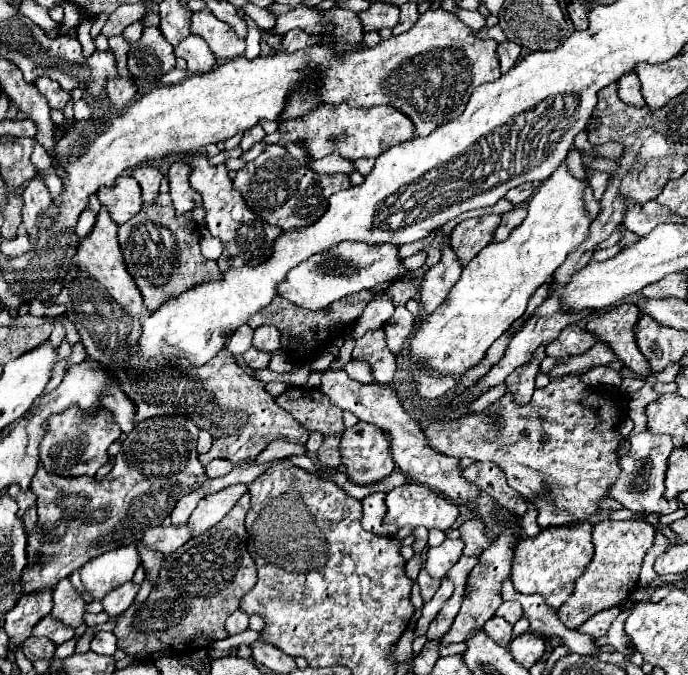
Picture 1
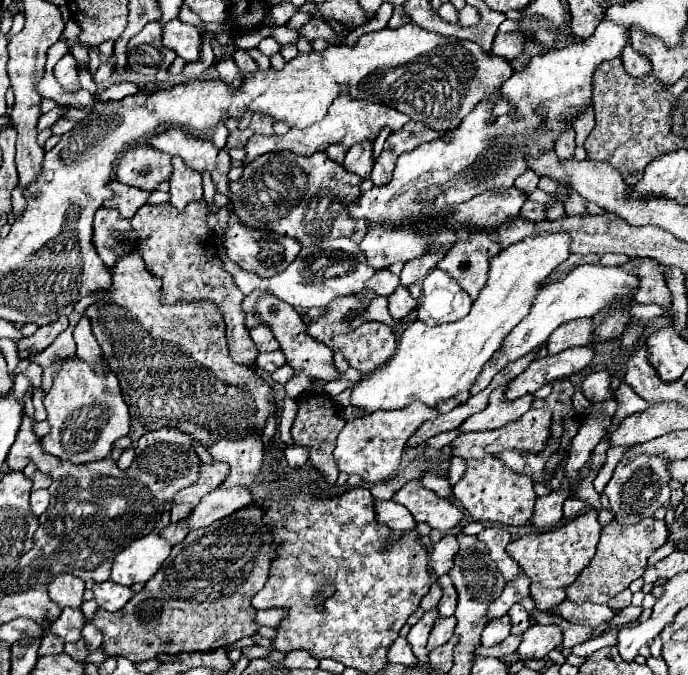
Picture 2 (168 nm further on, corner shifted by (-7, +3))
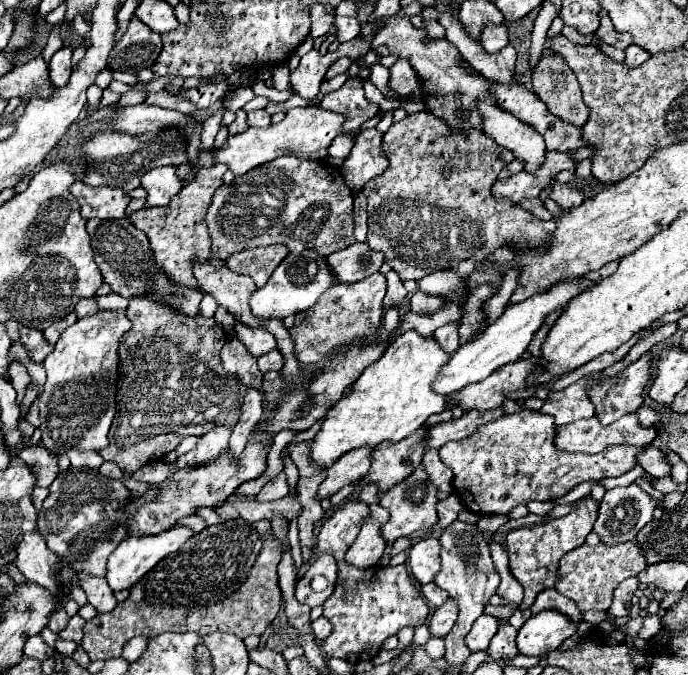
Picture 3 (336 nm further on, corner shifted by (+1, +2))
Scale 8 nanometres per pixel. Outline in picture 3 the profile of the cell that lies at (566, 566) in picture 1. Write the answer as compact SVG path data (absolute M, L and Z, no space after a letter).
M586 498L574 512L570 512L562 518L550 520L546 524L538 524L538 526L530 526L530 528L518 528L518 530L508 532L506 552L508 552L508 558L510 558L510 572L524 586L524 600L520 604L522 610L530 608L534 598L542 590L556 586L556 582L560 580L558 566L560 566L562 556L566 556L568 552L572 552L574 548L584 544L586 536L594 528L596 518L598 518L598 504L592 498Z

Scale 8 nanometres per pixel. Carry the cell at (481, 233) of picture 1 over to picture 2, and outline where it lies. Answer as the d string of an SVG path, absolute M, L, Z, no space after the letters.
M472 233L470 241L456 243L446 257L436 265L442 271L448 271L452 279L460 283L460 287L476 299L488 281L488 267L492 255L498 255L500 247L484 233Z

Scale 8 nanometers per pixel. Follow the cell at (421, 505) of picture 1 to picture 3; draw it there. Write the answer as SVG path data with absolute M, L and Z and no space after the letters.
M418 468L412 476L408 476L400 484L396 484L392 490L382 492L380 504L390 512L390 520L382 528L382 536L384 536L386 542L394 542L396 538L408 536L416 530L428 530L438 522L436 488L434 488L434 484L430 484L428 474L424 472L424 468Z

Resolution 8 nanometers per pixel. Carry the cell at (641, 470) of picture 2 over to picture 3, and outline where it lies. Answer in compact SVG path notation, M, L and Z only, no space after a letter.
M636 482L628 486L618 486L618 488L606 490L604 500L600 502L598 520L594 524L594 530L598 532L604 544L620 544L620 542L632 540L652 520L654 510L656 510L654 498L648 496Z

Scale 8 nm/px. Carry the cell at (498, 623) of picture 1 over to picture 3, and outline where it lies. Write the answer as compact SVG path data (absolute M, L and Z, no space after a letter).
M488 614L480 616L480 620L476 620L476 624L472 626L472 630L466 636L468 648L472 652L486 650L488 644L490 644L490 640L492 640L492 636L496 634L496 630L498 630L498 618L488 616Z

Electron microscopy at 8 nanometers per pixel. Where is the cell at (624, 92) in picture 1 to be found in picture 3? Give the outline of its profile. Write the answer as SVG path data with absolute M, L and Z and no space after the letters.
M628 46L626 50L626 60L624 60L624 64L628 66L628 68L636 68L636 66L640 66L640 64L644 64L650 56L648 56L648 52L644 52L640 46Z

